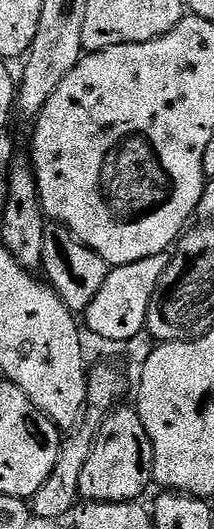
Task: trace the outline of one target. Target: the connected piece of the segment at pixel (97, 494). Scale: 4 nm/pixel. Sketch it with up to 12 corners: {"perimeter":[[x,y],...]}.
{"perimeter":[[115,406],[90,444],[80,496],[141,500],[154,474],[144,421]]}

